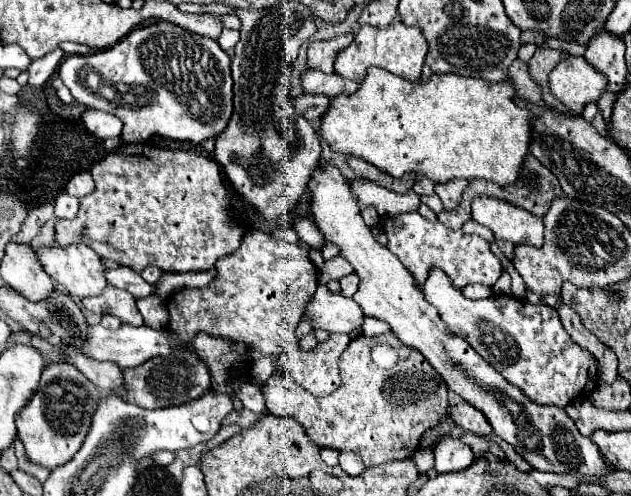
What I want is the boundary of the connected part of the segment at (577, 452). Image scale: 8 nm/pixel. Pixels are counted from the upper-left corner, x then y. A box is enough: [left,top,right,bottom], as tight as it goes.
[308,162,608,476]

